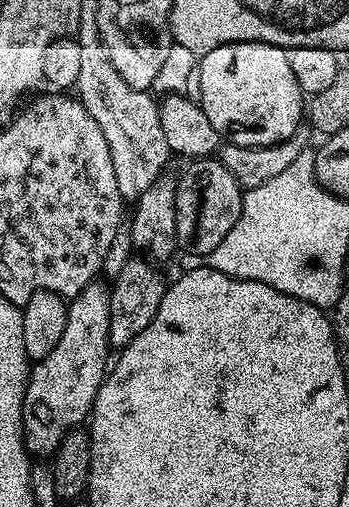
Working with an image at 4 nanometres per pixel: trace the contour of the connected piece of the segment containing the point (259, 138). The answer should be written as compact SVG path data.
M229 43L228 45L220 45L220 49L212 49L206 55L201 56L200 62L200 86L201 96L197 102L202 108L204 117L208 117L208 121L212 121L212 129L216 129L216 133L228 143L235 143L241 147L267 147L268 145L276 145L283 143L288 137L292 137L292 133L296 133L299 127L304 123L304 96L300 85L296 85L296 73L292 73L292 69L288 66L288 57L286 56L287 48L273 47L267 43Z

